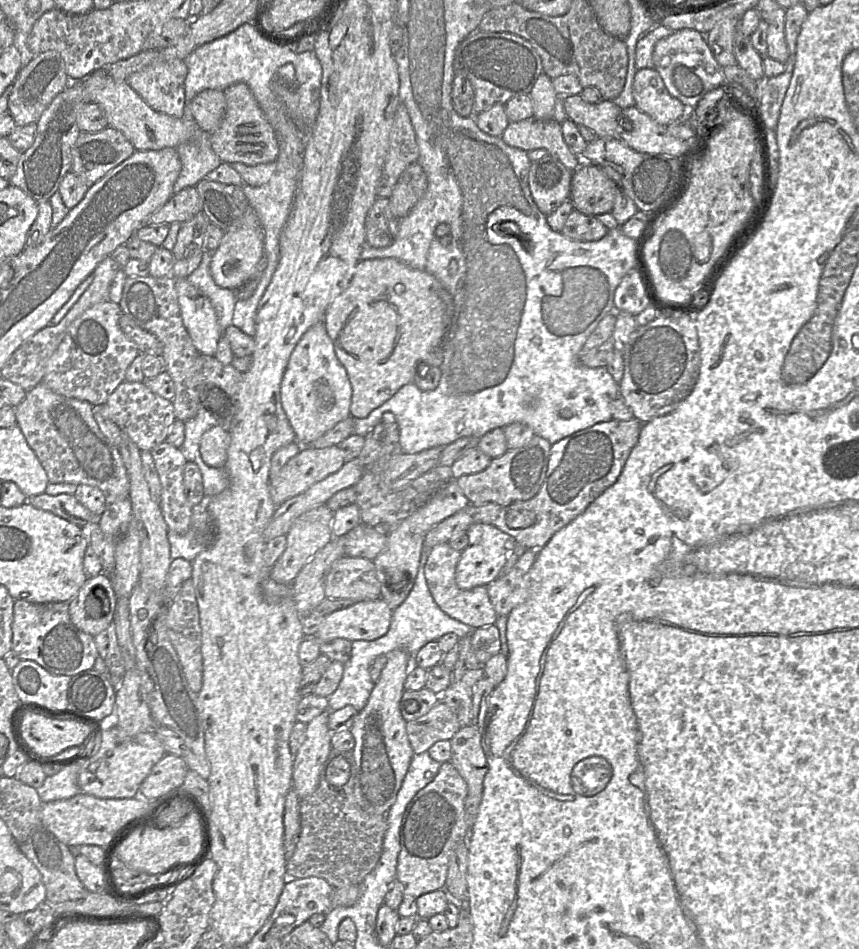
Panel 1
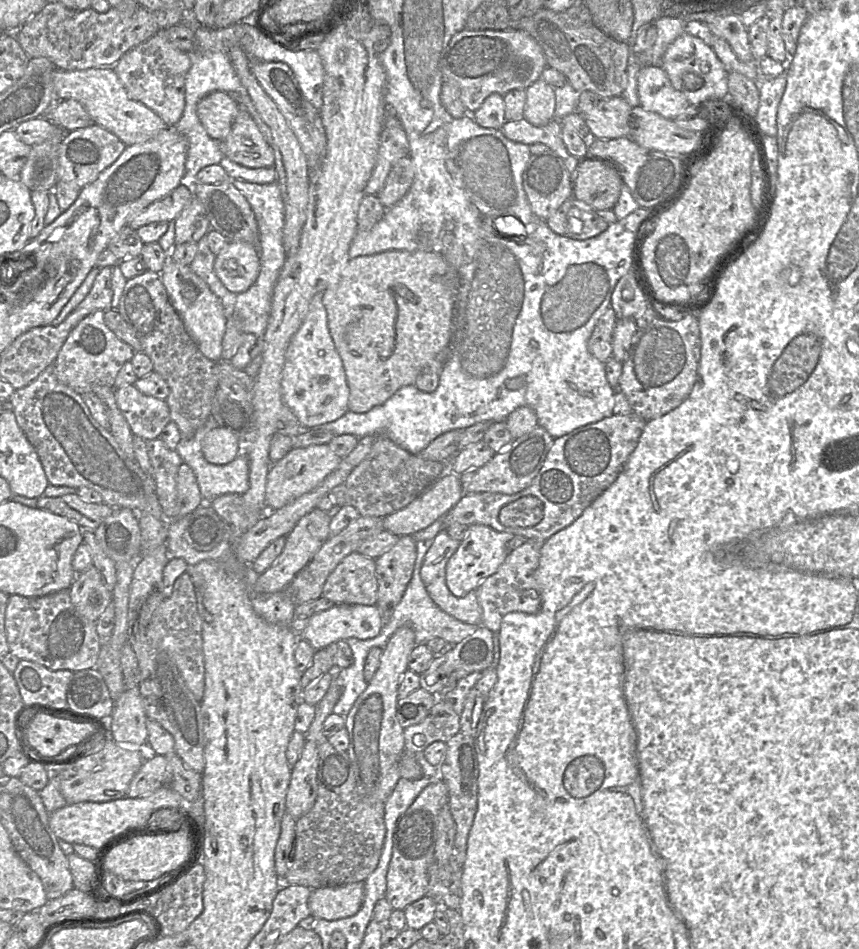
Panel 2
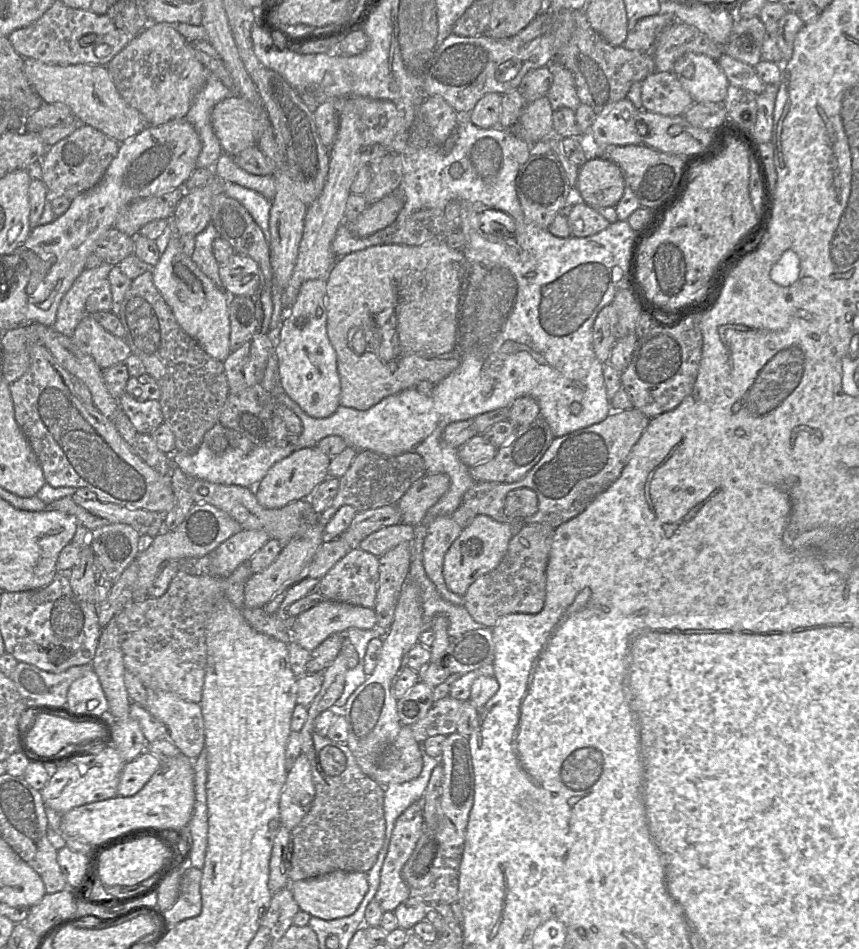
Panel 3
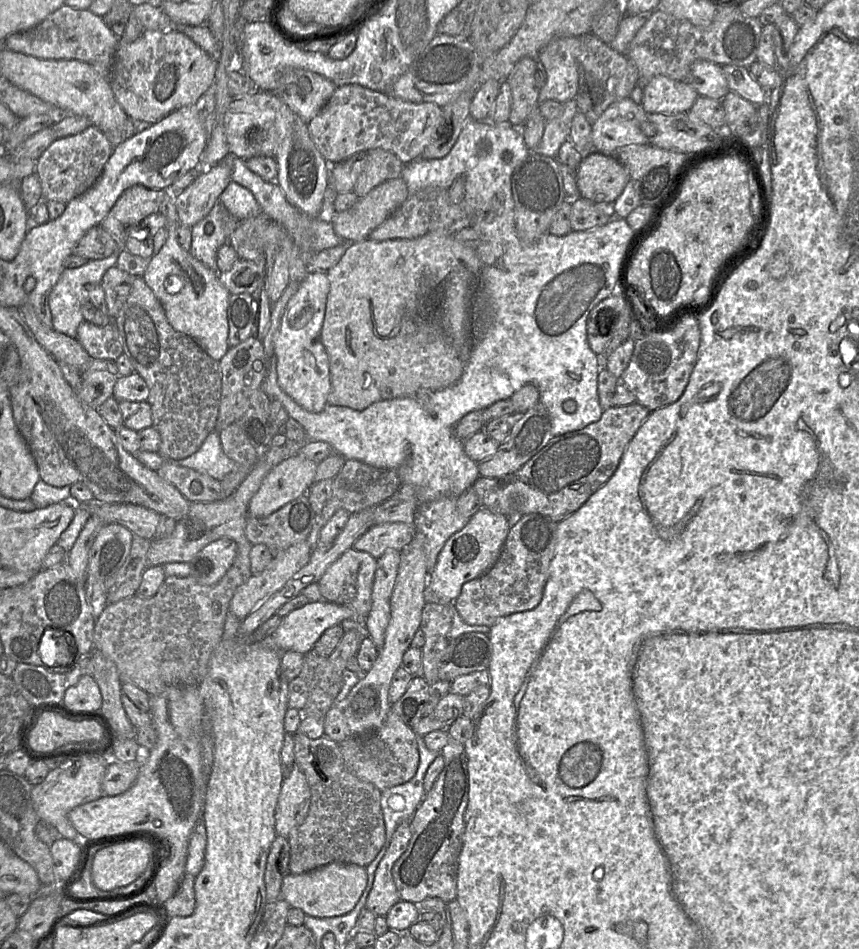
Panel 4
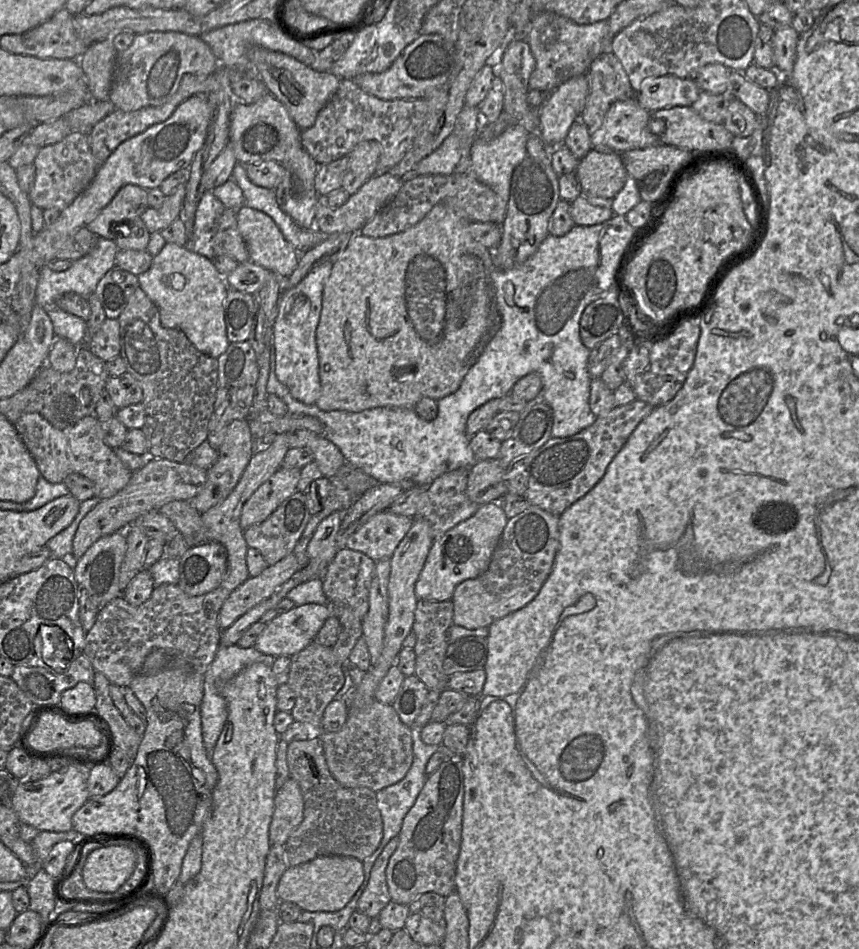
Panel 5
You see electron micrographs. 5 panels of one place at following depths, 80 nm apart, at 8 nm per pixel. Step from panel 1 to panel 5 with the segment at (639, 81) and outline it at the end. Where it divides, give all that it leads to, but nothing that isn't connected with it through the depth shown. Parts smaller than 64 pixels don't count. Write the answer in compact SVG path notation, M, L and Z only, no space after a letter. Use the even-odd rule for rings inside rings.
M674 75L648 77L642 81L638 103L650 113L675 106L691 107L699 93L693 79Z

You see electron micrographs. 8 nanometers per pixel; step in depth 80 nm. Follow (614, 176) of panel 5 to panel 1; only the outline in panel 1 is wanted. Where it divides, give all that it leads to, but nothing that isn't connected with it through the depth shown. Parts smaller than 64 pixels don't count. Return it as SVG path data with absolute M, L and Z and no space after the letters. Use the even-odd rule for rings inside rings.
M582 161L572 172L569 201L585 215L611 212L617 192L617 183L600 166Z

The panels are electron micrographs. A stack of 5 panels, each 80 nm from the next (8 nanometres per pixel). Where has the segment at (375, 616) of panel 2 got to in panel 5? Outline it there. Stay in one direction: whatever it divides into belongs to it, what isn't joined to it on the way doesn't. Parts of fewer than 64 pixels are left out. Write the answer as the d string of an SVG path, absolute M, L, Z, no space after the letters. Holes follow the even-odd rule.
M329 603L295 606L269 621L254 646L259 652L291 657L314 641L327 618L334 614Z

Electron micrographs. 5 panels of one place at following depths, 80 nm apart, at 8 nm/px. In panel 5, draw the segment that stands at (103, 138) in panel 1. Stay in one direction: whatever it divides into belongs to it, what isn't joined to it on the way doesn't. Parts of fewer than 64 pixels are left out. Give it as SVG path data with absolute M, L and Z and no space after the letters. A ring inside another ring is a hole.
M88 131L71 132L61 141L40 148L34 160L35 180L28 197L32 205L41 209L56 208L63 211L92 182L99 165L90 149Z

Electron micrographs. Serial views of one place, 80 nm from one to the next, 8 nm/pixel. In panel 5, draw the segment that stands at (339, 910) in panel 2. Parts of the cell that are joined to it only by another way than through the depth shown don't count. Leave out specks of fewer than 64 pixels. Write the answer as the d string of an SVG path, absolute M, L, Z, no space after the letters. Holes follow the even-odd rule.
M320 856L289 866L277 886L279 901L298 905L303 911L336 912L344 908L364 881L363 863L350 856Z

